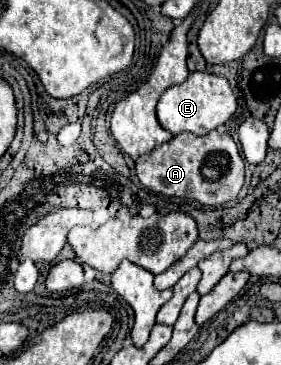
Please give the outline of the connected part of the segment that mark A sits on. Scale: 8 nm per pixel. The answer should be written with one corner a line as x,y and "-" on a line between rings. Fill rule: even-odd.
210,131
202,137
194,133
182,133
170,139
170,143
164,143
162,147
156,147
152,153
142,155
136,161
136,175
140,183
154,191
162,193
166,197
186,197
192,201
198,201
202,205
226,205
228,201
234,201
244,185
244,159
240,157
240,151
234,143
234,139
228,133

